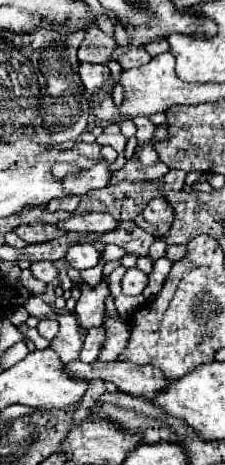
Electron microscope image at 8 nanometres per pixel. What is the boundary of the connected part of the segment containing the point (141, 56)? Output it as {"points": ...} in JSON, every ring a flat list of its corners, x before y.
{"points":[[126,47,118,57,118,63,122,69,132,69,132,67,142,67,150,63,150,59,152,57,142,47]]}

